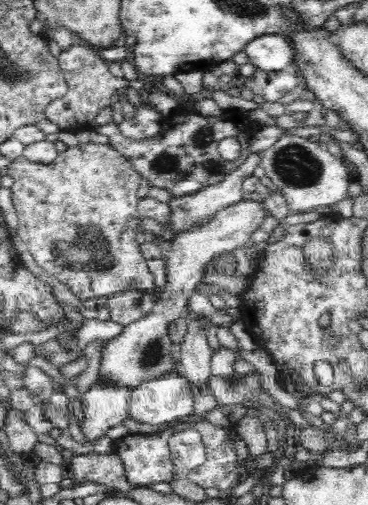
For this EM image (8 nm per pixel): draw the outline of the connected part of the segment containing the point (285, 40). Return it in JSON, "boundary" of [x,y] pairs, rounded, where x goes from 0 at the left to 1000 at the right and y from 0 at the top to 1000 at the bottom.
{"boundary":[[[780,69],[709,71],[666,91],[677,125],[726,143],[785,135],[807,115],[802,85]]]}

